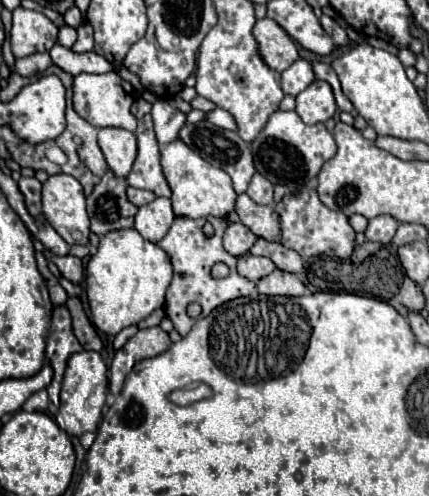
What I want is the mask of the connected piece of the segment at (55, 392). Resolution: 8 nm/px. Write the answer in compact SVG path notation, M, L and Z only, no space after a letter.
M57 306L53 310L53 320L51 320L51 332L47 340L47 362L53 366L53 380L47 386L49 392L49 404L51 408L59 408L59 390L65 374L65 366L71 354L81 352L79 340L71 332L71 316L65 306Z

